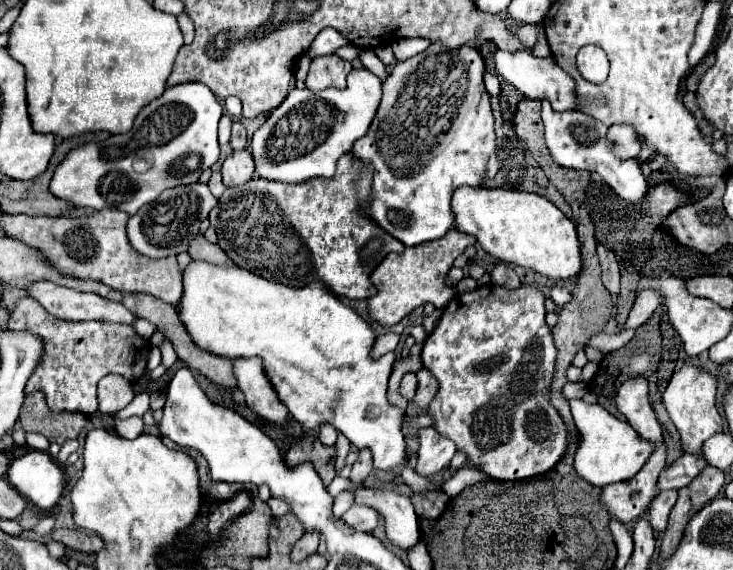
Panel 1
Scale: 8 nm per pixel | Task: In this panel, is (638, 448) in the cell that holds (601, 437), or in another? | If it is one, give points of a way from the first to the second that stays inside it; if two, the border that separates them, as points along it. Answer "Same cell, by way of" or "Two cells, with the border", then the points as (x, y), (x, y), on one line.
Same cell, by way of (617, 448)

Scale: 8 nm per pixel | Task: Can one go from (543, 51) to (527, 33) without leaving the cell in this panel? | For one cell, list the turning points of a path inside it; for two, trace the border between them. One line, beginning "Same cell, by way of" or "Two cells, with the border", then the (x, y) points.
Two cells, with the border (532, 52), (532, 49), (534, 49), (534, 45), (536, 45), (536, 41), (538, 40), (539, 28), (537, 28), (537, 24)

